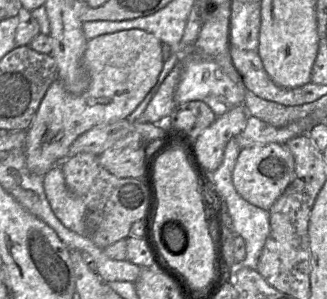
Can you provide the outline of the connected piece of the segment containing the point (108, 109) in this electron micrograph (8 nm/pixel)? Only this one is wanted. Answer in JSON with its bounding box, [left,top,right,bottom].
[25,29,163,176]

